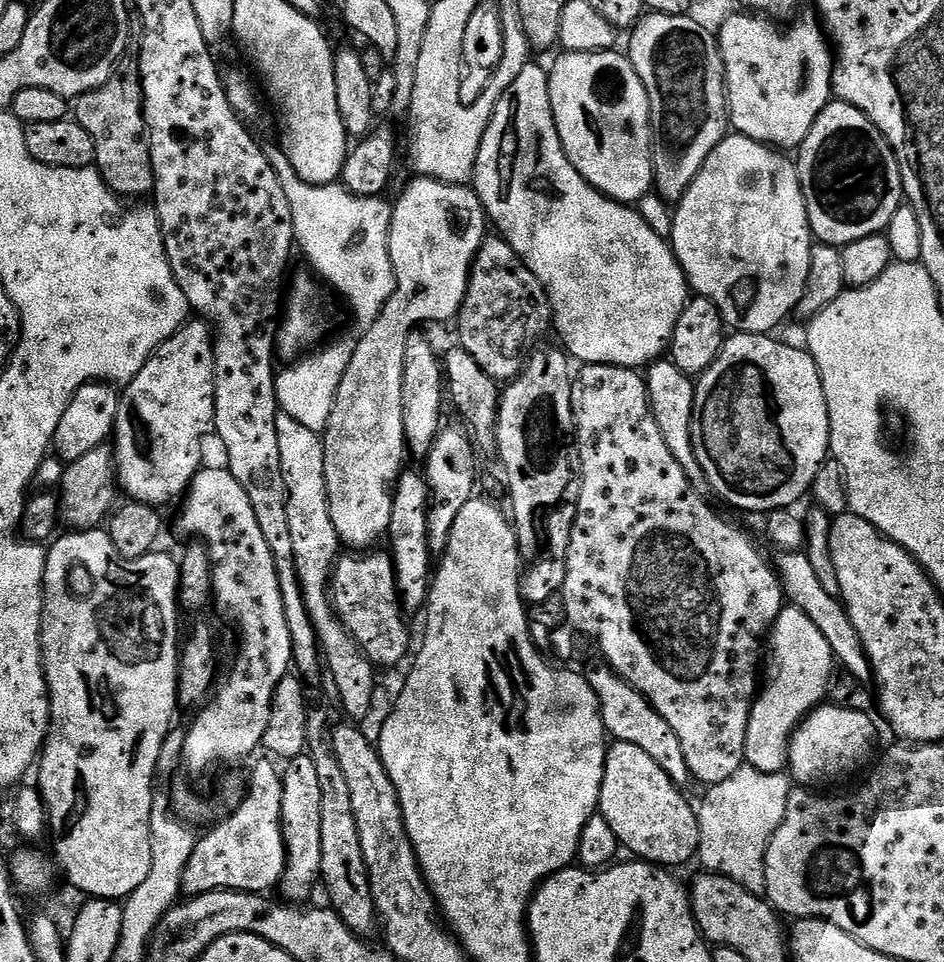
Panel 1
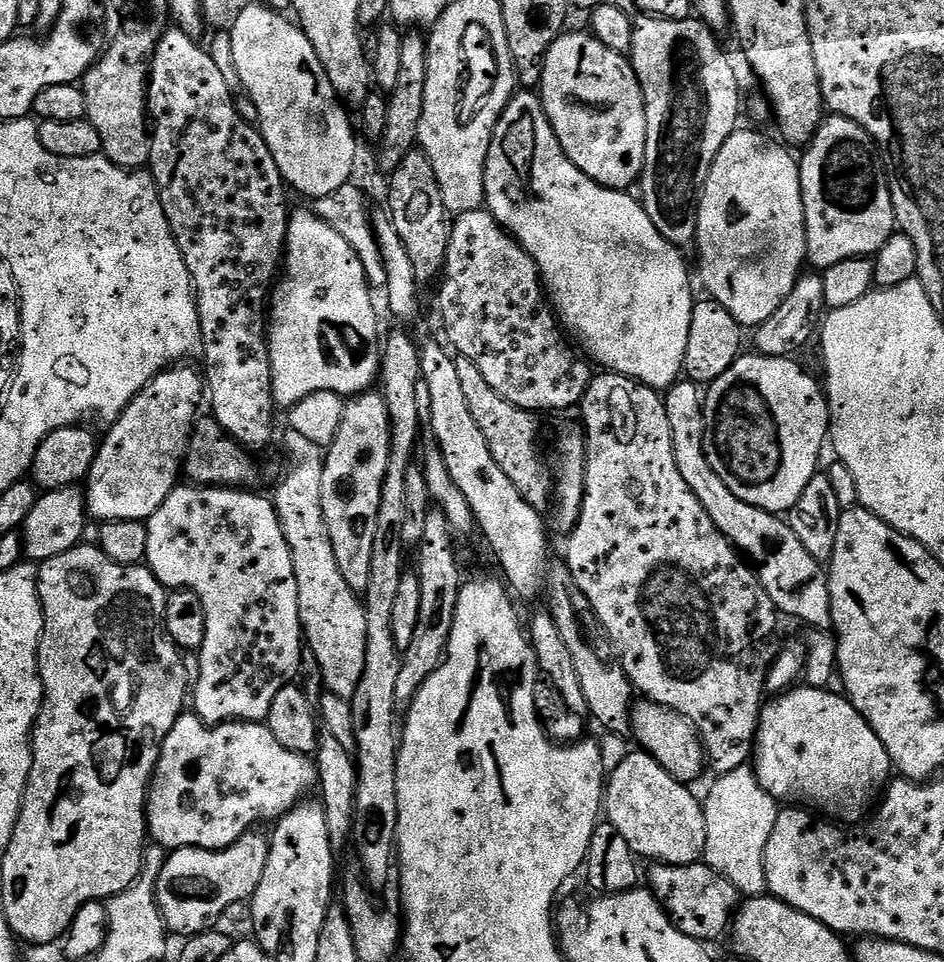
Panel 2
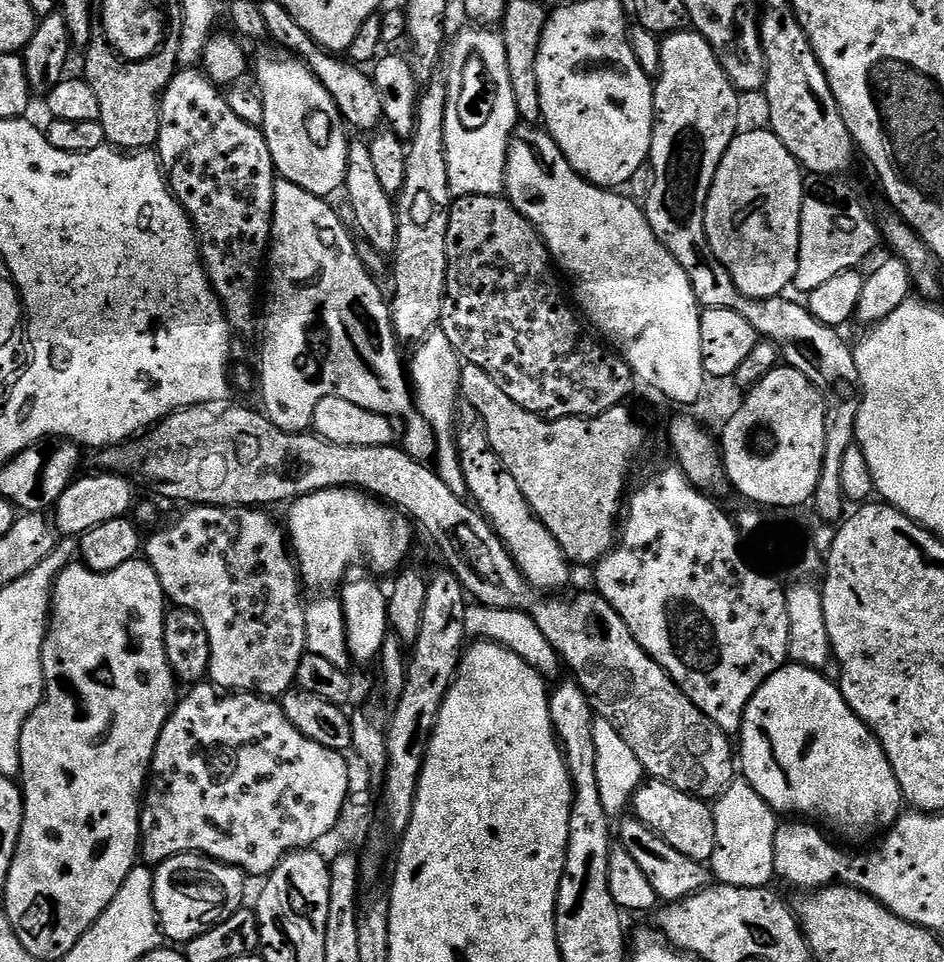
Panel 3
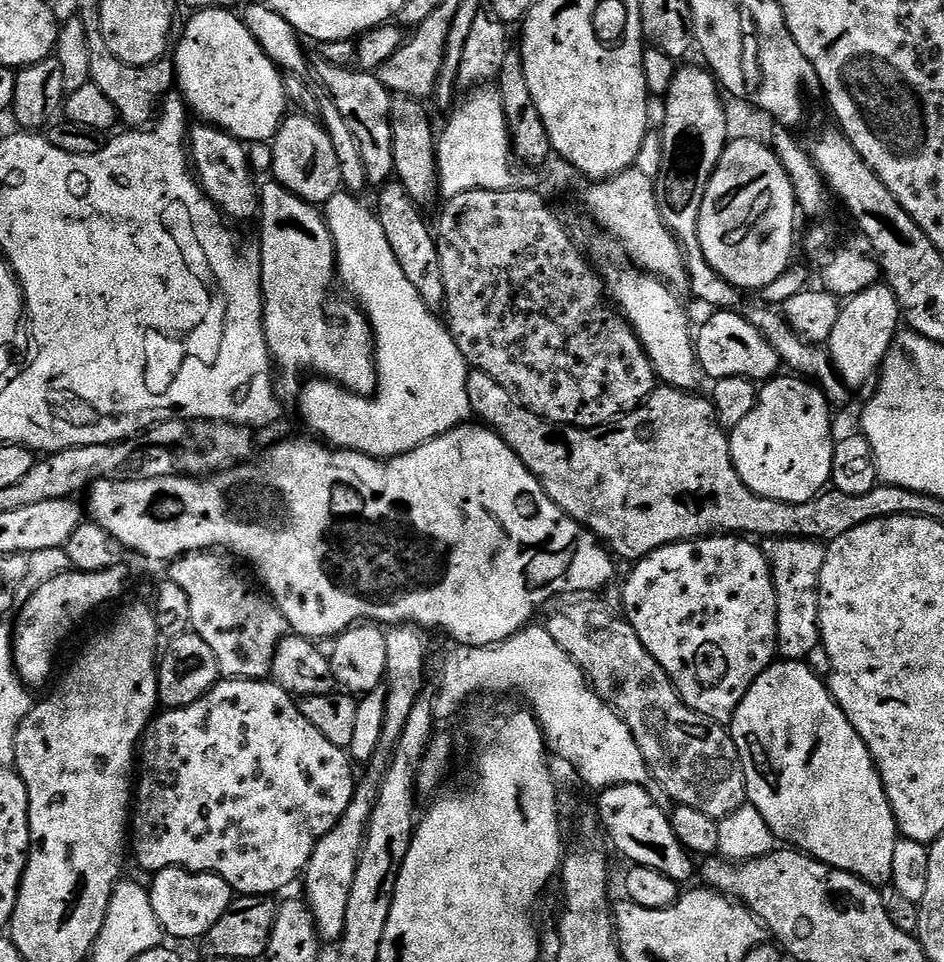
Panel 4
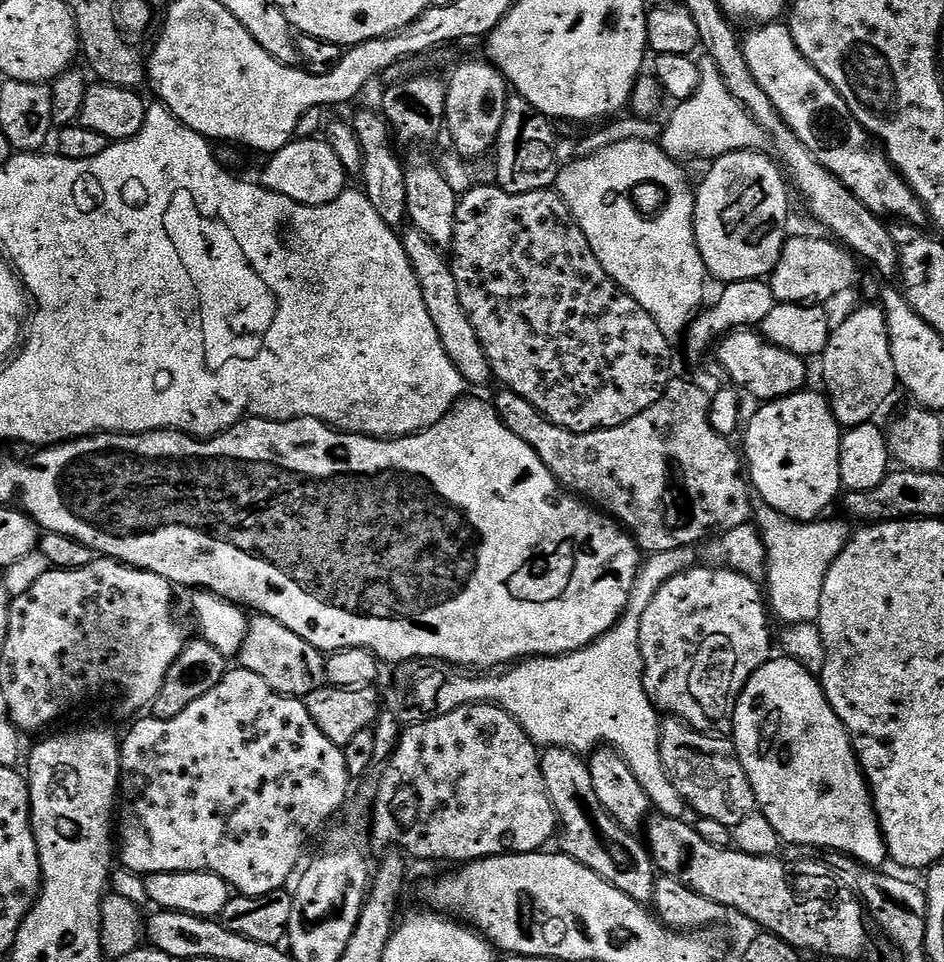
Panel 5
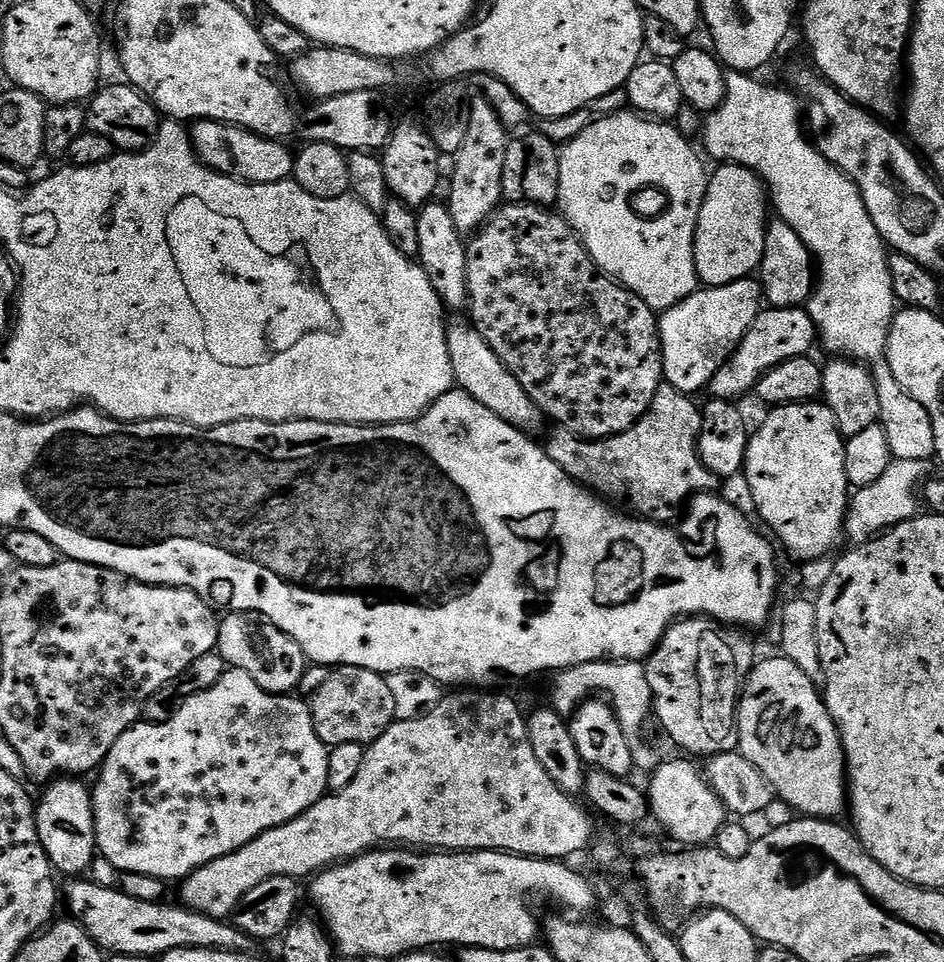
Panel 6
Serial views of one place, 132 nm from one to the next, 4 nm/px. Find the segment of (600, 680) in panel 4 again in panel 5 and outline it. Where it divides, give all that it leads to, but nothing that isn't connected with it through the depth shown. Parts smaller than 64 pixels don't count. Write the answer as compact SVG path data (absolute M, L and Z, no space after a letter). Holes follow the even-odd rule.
M665 719L660 724L660 757L664 769L689 809L700 818L714 818L727 828L735 830L742 818L757 811L756 795L750 778L736 757L736 746L720 734L697 732L683 720Z

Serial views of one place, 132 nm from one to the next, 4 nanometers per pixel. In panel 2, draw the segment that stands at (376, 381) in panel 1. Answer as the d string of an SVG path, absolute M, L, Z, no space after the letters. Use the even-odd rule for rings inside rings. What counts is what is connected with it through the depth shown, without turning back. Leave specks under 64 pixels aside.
M369 390L345 403L338 434L326 448L322 474L322 511L342 577L357 594L370 586L370 562L374 555L374 533L378 530L378 506L382 482L390 462L390 418L379 391Z

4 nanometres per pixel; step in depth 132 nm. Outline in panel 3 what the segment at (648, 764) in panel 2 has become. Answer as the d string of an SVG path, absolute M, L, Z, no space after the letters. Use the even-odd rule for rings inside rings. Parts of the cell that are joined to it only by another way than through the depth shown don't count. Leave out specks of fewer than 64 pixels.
M649 779L641 783L640 789L632 798L630 808L631 811L636 811L633 812L635 819L642 821L666 842L670 842L670 846L674 846L678 854L686 854L686 858L697 862L711 861L716 845L714 814L705 801L697 800L695 796L661 780Z

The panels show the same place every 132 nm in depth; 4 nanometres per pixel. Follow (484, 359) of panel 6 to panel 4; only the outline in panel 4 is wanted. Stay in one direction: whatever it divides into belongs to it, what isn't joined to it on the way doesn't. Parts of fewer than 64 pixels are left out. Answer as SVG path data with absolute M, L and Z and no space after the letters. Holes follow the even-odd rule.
M389 182L379 189L380 197L377 198L375 207L382 222L382 230L386 230L386 238L390 238L390 250L394 250L394 258L398 258L398 266L406 270L406 278L418 290L422 302L433 310L444 308L446 298L446 282L442 276L442 262L438 258L436 236L428 229L424 221L421 205L410 198L406 186L398 182Z

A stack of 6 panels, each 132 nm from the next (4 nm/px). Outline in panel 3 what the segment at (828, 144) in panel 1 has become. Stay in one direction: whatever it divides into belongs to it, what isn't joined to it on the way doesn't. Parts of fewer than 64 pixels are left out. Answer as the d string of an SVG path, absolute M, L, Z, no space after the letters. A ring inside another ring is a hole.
M844 178L825 184L817 196L805 195L800 211L800 253L794 288L801 294L818 290L838 274L859 269L859 264L875 250L876 240L878 244L881 239L877 221L872 221L867 206Z

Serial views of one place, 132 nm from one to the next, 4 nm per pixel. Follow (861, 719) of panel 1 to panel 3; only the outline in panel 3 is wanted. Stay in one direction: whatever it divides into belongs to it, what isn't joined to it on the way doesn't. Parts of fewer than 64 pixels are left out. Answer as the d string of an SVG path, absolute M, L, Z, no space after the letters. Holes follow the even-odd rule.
M789 662L777 670L773 676L766 678L762 682L762 686L754 694L754 698L750 698L750 702L746 706L744 721L740 727L738 739L740 739L740 744L738 740L738 764L742 769L743 779L748 781L750 787L752 787L752 789L769 804L772 811L777 814L793 812L793 814L796 815L793 817L807 818L809 821L819 822L825 829L833 828L844 840L868 840L876 831L879 833L881 830L891 828L902 815L904 795L898 786L898 778L894 774L894 770L890 766L890 762L878 742L878 738L873 734L867 724L859 720L851 706L844 701L844 696L840 693L839 687L830 682L826 682L826 678L823 677L820 670L804 668L800 664Z

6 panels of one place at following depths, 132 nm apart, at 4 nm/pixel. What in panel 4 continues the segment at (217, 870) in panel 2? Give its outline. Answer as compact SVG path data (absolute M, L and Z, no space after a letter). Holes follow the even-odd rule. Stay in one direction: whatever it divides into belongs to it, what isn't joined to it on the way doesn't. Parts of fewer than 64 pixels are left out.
M167 868L151 877L150 893L154 914L163 931L176 940L196 940L207 937L208 932L226 914L234 893L232 887L212 872L187 872L184 868Z

